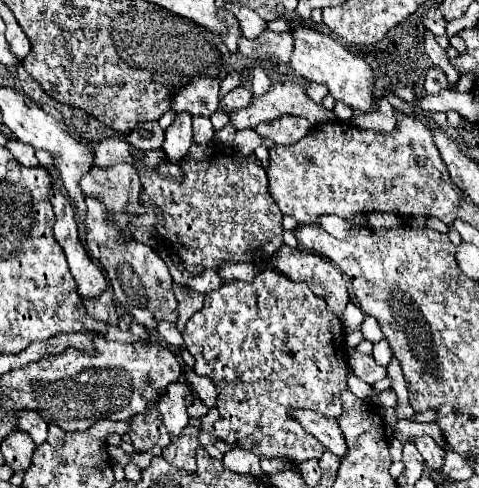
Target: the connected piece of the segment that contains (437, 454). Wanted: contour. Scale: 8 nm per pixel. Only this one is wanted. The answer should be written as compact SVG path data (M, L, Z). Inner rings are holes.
M418 437L416 441L416 447L418 447L418 451L422 453L422 457L424 457L424 461L426 461L426 465L430 467L430 469L436 469L436 471L442 471L442 467L444 467L444 457L446 457L446 451L442 449L442 447L438 447L430 437Z

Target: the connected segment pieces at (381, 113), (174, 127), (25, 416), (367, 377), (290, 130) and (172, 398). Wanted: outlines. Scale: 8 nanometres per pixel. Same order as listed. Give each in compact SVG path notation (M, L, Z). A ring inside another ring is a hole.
M382 97L382 109L374 113L366 113L360 117L352 117L352 125L360 129L374 129L374 131L394 131L396 129L396 109L388 103L386 97Z
M182 111L176 115L176 121L166 129L164 139L164 151L170 161L182 159L182 155L192 145L192 115L188 111Z
M16 411L14 417L16 417L16 429L28 433L34 445L42 445L46 441L48 425L36 411Z
M348 349L348 367L356 377L370 385L386 377L386 367L378 365L372 355L364 355L358 349Z
M282 115L270 123L260 123L254 127L260 137L268 137L278 145L294 145L304 135L308 135L310 129L312 125L306 123L306 119L294 115Z
M172 383L168 385L168 393L160 395L158 401L158 411L162 413L164 427L168 429L170 437L178 435L186 425L188 425L188 413L186 407L194 401L194 393L188 383Z

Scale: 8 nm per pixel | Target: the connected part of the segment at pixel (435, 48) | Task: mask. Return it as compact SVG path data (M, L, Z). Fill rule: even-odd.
M430 31L424 33L424 47L426 47L426 53L428 53L428 57L432 59L432 63L434 63L436 67L440 67L440 69L446 73L448 79L452 79L452 81L458 81L458 79L460 79L458 69L454 69L454 65L450 63L450 57L448 57L446 51L436 43L434 35L430 35Z

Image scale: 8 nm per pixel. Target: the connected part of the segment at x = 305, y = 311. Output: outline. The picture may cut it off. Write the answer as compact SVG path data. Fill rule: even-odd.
M264 269L252 283L232 281L218 291L204 295L204 307L194 313L184 331L186 349L194 355L194 371L214 381L218 389L220 417L214 423L216 437L224 441L238 441L240 449L254 451L258 457L286 455L294 465L306 459L318 459L322 443L306 435L298 423L286 417L290 407L302 407L322 413L324 417L340 415L340 393L346 389L346 337L340 317L326 307L326 301L316 297L306 283L286 279L280 271Z

